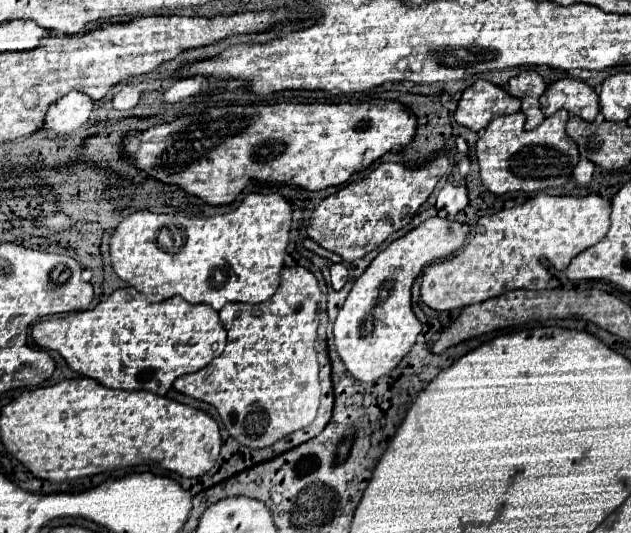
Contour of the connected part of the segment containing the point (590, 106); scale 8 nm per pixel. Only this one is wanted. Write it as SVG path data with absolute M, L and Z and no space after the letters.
M562 78L550 84L542 98L544 98L542 102L544 116L552 116L556 110L564 108L586 122L594 122L596 114L600 112L598 94L588 84L572 78Z

